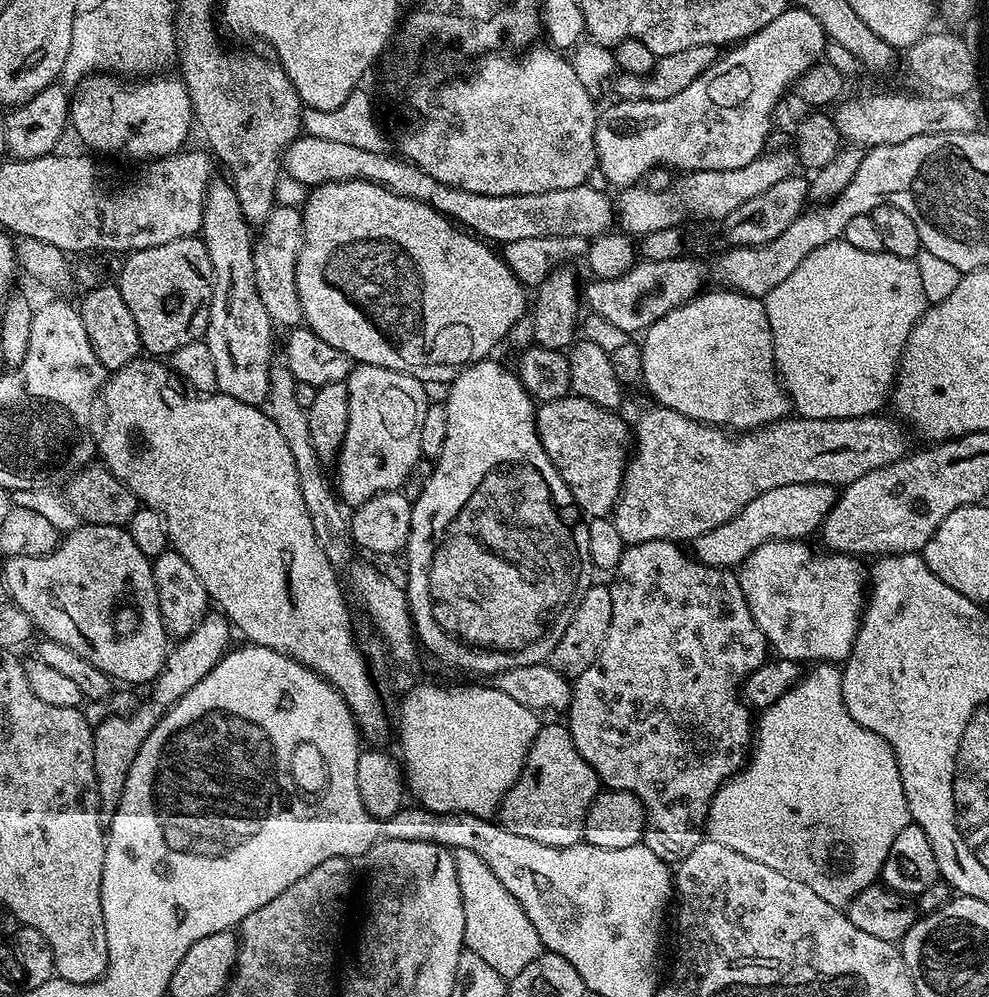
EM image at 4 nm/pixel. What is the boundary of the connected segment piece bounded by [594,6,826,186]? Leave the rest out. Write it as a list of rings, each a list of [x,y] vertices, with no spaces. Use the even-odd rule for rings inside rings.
[[[790,6],[782,14],[778,14],[778,18],[774,18],[774,22],[762,26],[762,30],[758,30],[753,36],[746,37],[745,40],[739,41],[735,46],[729,47],[728,52],[721,55],[714,62],[714,66],[710,66],[710,70],[706,70],[706,74],[702,74],[698,78],[694,78],[694,82],[690,82],[690,86],[686,86],[686,90],[681,90],[678,94],[674,94],[674,98],[662,98],[661,100],[622,100],[617,99],[616,104],[612,104],[608,109],[601,111],[596,118],[596,129],[594,130],[594,146],[596,147],[596,166],[599,175],[604,175],[610,183],[615,186],[636,186],[641,183],[640,180],[647,174],[651,168],[680,168],[681,173],[686,172],[707,172],[715,174],[718,170],[738,170],[738,166],[746,166],[746,162],[754,162],[754,158],[758,158],[765,151],[768,136],[774,131],[772,125],[772,115],[776,112],[776,107],[780,104],[780,99],[784,96],[784,91],[791,89],[798,79],[806,70],[810,70],[812,66],[820,63],[826,56],[826,37],[822,26],[818,23],[818,18],[814,18],[814,14],[806,14],[806,10]]]

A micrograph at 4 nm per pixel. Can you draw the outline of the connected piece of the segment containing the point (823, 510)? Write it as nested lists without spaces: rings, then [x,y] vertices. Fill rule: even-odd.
[[[791,484],[790,486],[774,486],[774,490],[766,490],[754,498],[754,502],[746,502],[734,518],[722,522],[714,530],[702,534],[694,542],[695,559],[712,568],[735,569],[743,564],[744,559],[771,540],[804,540],[808,535],[819,533],[820,525],[830,514],[838,499],[838,492],[830,484]]]

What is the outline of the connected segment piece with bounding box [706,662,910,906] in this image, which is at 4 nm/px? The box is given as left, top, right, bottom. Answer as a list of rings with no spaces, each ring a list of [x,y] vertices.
[[[820,662],[801,675],[791,690],[782,694],[774,706],[763,709],[759,713],[758,723],[754,728],[754,747],[750,753],[750,759],[732,779],[727,780],[710,802],[708,811],[708,823],[706,825],[707,839],[719,842],[721,846],[727,846],[730,850],[738,850],[738,854],[746,854],[746,858],[754,858],[754,862],[762,862],[762,866],[770,866],[770,870],[778,870],[778,874],[787,874],[789,878],[798,878],[805,886],[810,886],[818,898],[826,898],[826,902],[837,906],[847,906],[859,892],[866,890],[879,877],[882,866],[890,854],[890,846],[902,830],[910,823],[906,794],[902,790],[902,778],[898,770],[898,762],[892,753],[892,747],[878,734],[866,730],[850,714],[844,705],[842,698],[841,669],[832,662]]]

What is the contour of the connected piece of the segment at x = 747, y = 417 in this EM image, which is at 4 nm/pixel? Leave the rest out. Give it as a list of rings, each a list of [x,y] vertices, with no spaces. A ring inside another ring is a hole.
[[[731,290],[719,291],[701,292],[690,302],[658,318],[658,322],[643,333],[640,372],[649,394],[659,407],[678,410],[678,414],[686,414],[686,418],[694,418],[703,424],[727,426],[732,430],[751,430],[785,419],[790,412],[790,401],[776,370],[772,331],[763,299]]]

